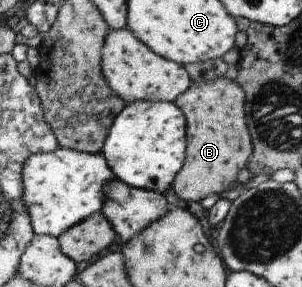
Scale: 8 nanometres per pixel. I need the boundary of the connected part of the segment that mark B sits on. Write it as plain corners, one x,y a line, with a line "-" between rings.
218,77
209,81
191,81
188,88
179,94
173,103
184,115
186,123
185,155
180,170
173,178
171,187
184,202
199,202
208,194
220,194
236,181
236,173
246,166
252,143
245,119
245,94
236,81

